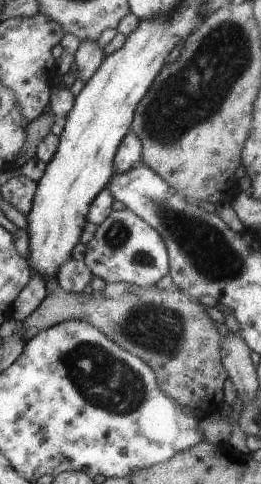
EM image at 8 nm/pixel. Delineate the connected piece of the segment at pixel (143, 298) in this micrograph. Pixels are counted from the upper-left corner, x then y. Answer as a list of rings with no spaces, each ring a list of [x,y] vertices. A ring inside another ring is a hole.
[[[118,282],[106,284],[98,291],[92,290],[89,295],[82,291],[65,291],[57,287],[51,293],[47,293],[38,307],[18,323],[18,333],[22,333],[24,341],[28,341],[39,331],[68,319],[88,322],[104,333],[110,341],[114,341],[120,349],[140,357],[156,375],[158,387],[175,399],[185,414],[199,420],[219,410],[223,402],[222,383],[227,378],[218,349],[221,336],[216,329],[216,322],[209,317],[205,306],[199,303],[198,299],[186,295],[173,286],[164,289],[158,289],[154,285],[142,288]]]

